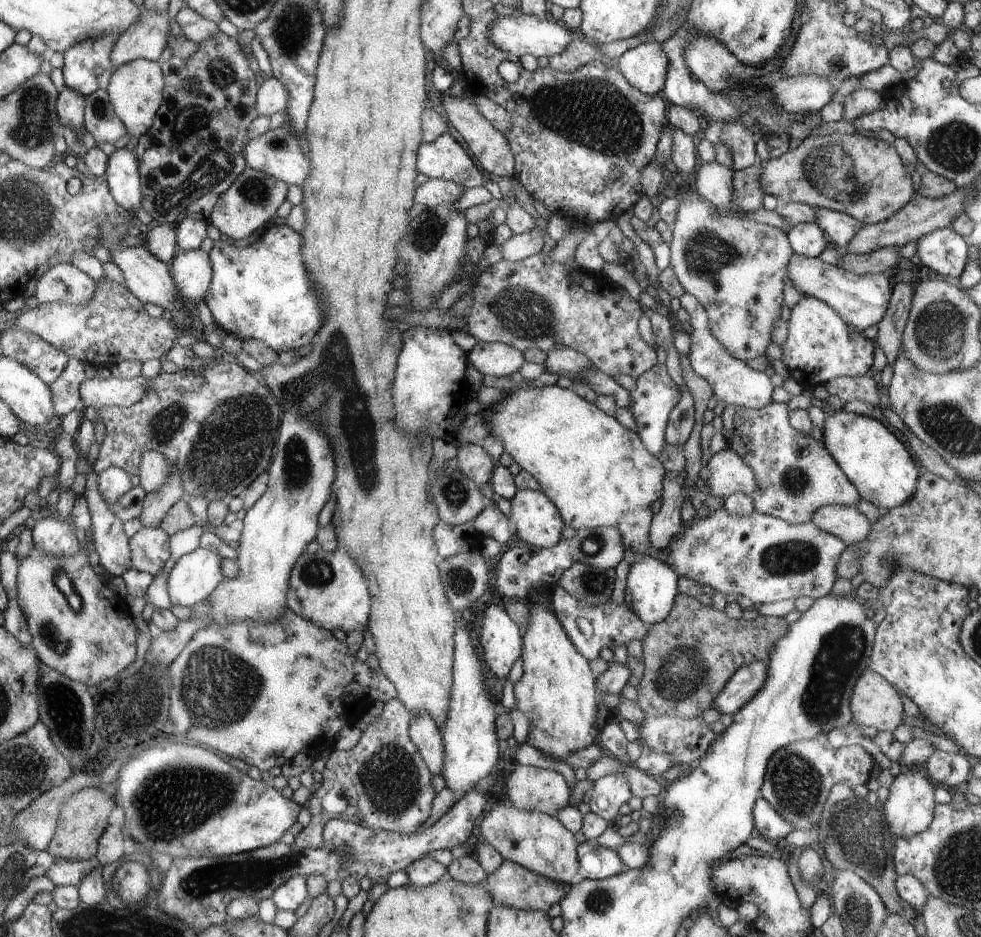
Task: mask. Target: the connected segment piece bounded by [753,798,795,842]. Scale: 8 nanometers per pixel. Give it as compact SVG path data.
M760 798L753 809L754 827L765 840L784 841L795 829L764 798Z

